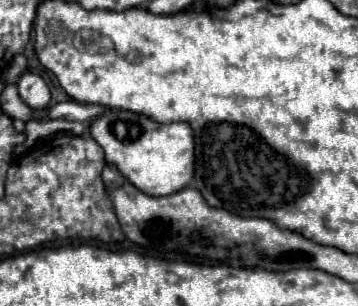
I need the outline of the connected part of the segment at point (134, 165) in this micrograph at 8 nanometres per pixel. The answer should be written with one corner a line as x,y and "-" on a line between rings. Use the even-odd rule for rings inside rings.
108,109
88,123
90,137
104,149
106,163
112,163
134,187
146,195
170,195
180,191
194,173
194,139
186,123
160,125
144,115

